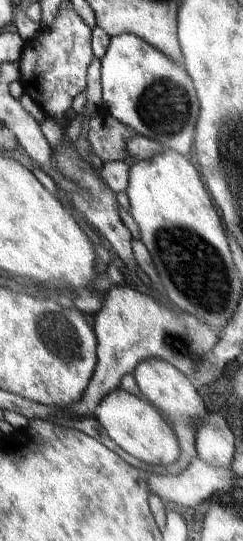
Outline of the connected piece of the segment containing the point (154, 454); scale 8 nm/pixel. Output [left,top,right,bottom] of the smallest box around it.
[93,388,181,467]

